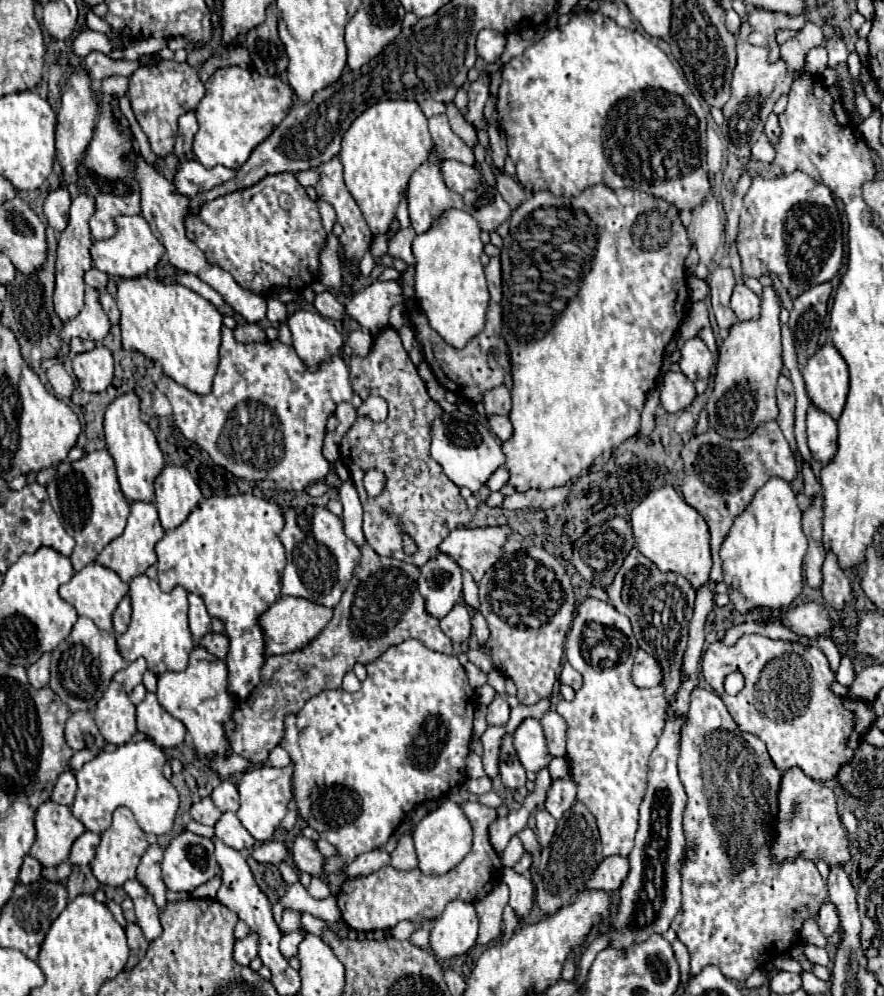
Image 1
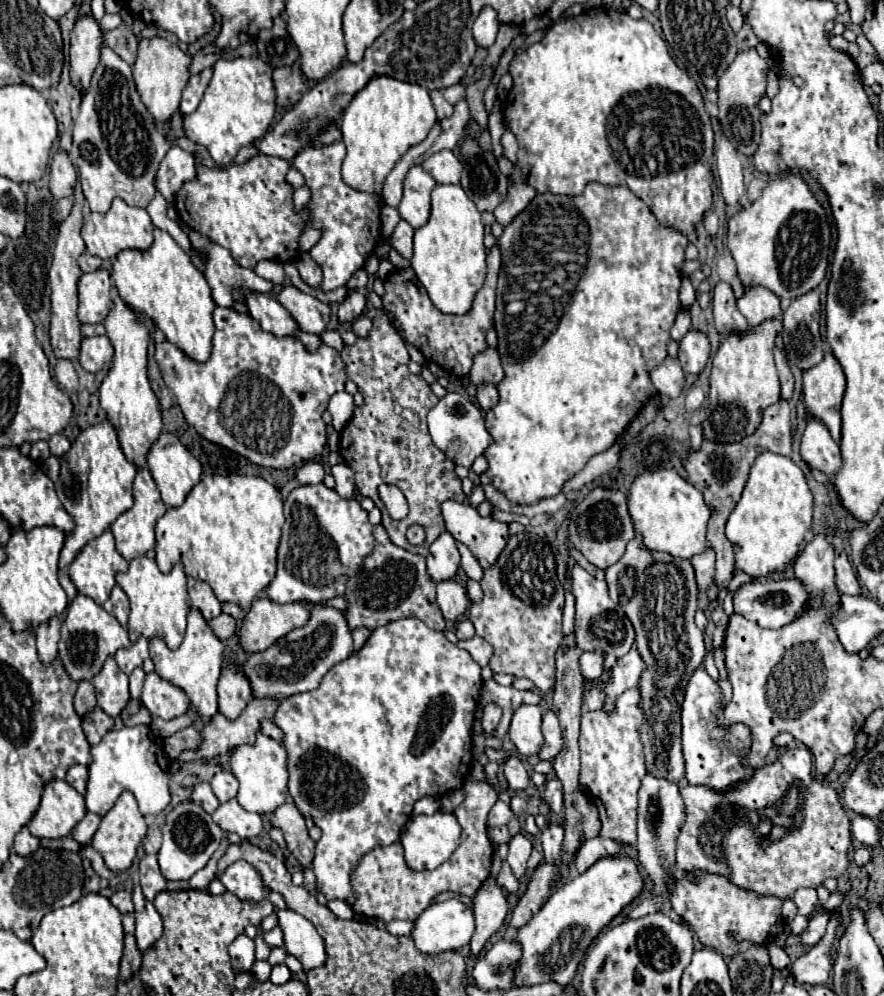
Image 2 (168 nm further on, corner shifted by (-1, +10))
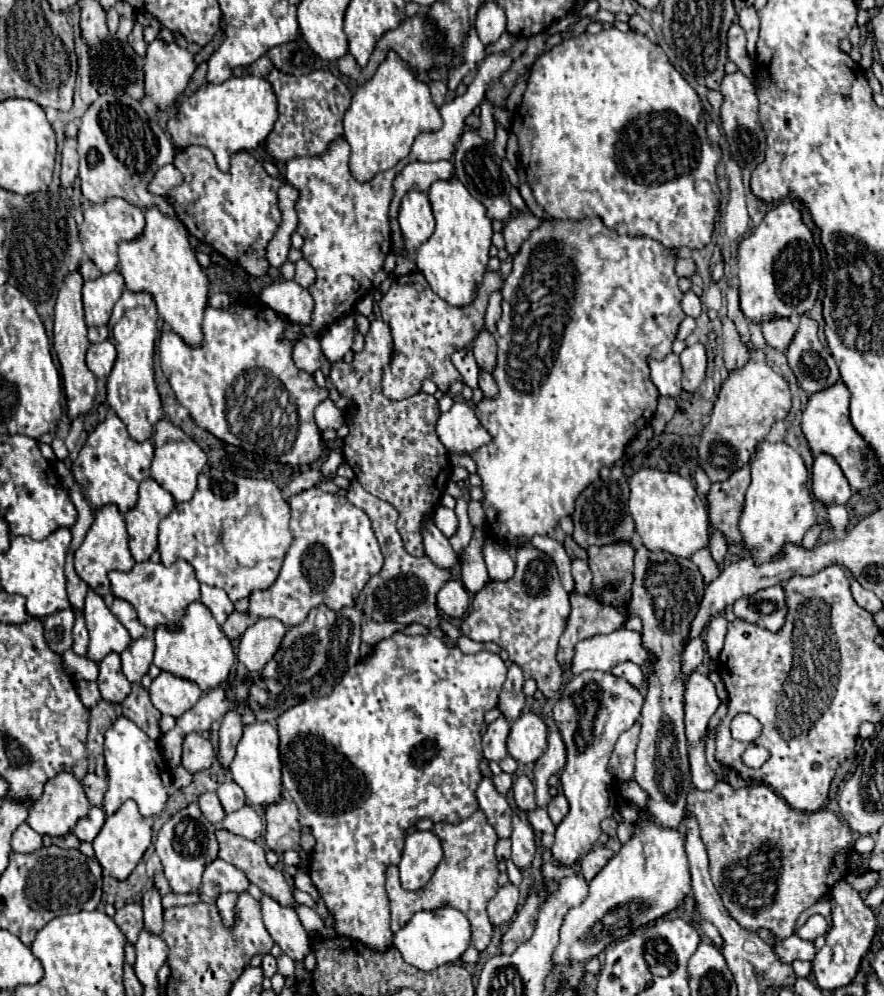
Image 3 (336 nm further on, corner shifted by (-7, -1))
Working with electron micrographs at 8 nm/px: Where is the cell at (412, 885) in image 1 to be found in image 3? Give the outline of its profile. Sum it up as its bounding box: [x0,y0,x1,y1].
[386,810,498,950]

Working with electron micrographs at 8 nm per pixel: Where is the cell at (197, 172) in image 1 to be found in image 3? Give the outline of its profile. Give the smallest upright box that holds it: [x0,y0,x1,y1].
[148,164,182,194]

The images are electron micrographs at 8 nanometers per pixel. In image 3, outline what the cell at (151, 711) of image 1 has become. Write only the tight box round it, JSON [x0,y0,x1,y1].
[150,672,202,718]

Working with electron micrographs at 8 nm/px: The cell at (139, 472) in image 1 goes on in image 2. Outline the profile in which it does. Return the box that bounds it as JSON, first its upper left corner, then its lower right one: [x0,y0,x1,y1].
[100,291,162,469]

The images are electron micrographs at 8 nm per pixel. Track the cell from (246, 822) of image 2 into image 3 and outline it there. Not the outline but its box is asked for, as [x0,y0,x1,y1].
[220,806,264,840]

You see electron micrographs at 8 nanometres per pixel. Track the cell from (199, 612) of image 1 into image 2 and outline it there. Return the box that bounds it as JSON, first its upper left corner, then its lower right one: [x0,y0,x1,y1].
[188,577,222,621]

